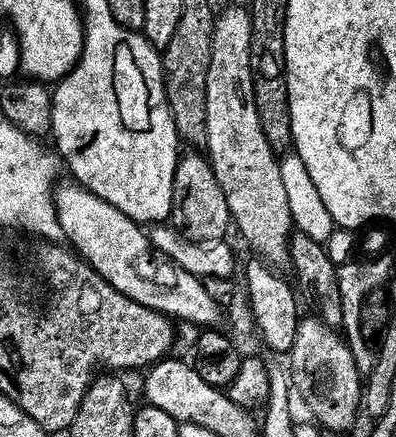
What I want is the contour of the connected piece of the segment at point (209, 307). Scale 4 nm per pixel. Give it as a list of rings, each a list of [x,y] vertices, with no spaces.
[[[67,180],[62,187],[53,191],[54,210],[58,213],[58,225],[63,235],[70,237],[73,249],[85,258],[86,263],[98,273],[116,292],[144,304],[167,316],[188,318],[199,327],[210,328],[220,313],[220,307],[208,296],[203,279],[192,272],[184,272],[164,252],[150,242],[150,235],[133,218],[120,212],[103,198],[97,198],[92,191]]]

